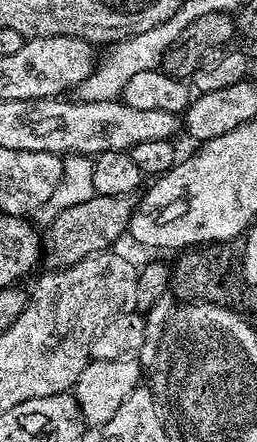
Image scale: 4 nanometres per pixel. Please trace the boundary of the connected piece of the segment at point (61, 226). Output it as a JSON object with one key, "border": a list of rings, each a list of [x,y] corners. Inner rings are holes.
{"border":[[[95,194],[94,197],[84,200],[84,204],[72,204],[72,208],[64,208],[64,212],[54,215],[52,221],[49,223],[50,235],[47,233],[44,238],[44,262],[47,262],[47,267],[50,268],[61,268],[64,266],[71,266],[76,264],[80,260],[84,260],[84,256],[92,256],[93,254],[101,254],[103,252],[109,251],[110,246],[114,241],[117,240],[121,234],[125,235],[130,228],[130,217],[133,216],[136,209],[136,202],[133,197],[130,196],[104,196],[103,194]]]}

